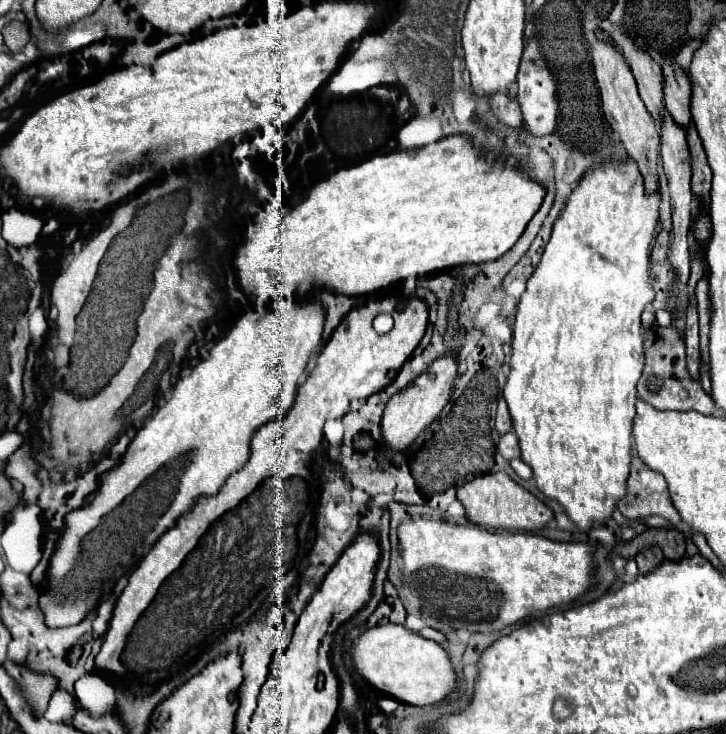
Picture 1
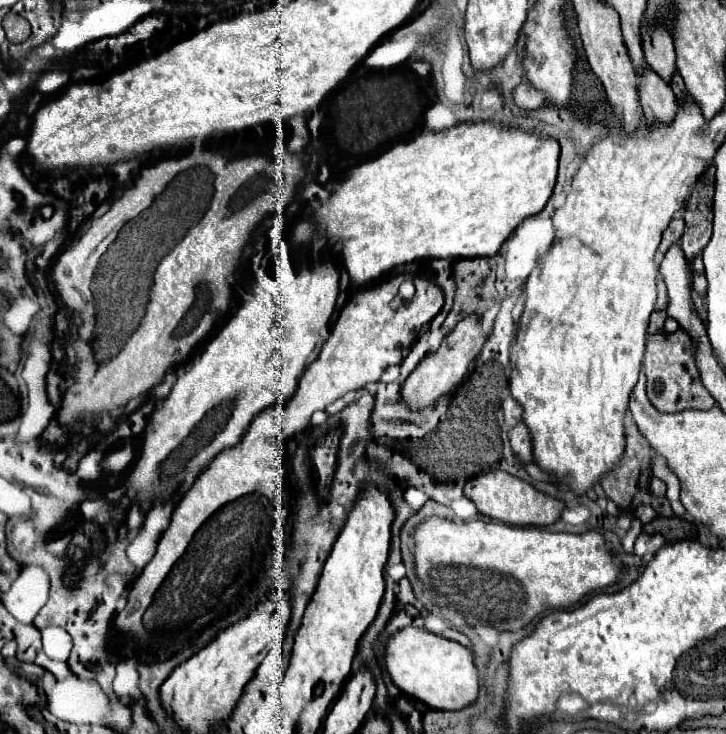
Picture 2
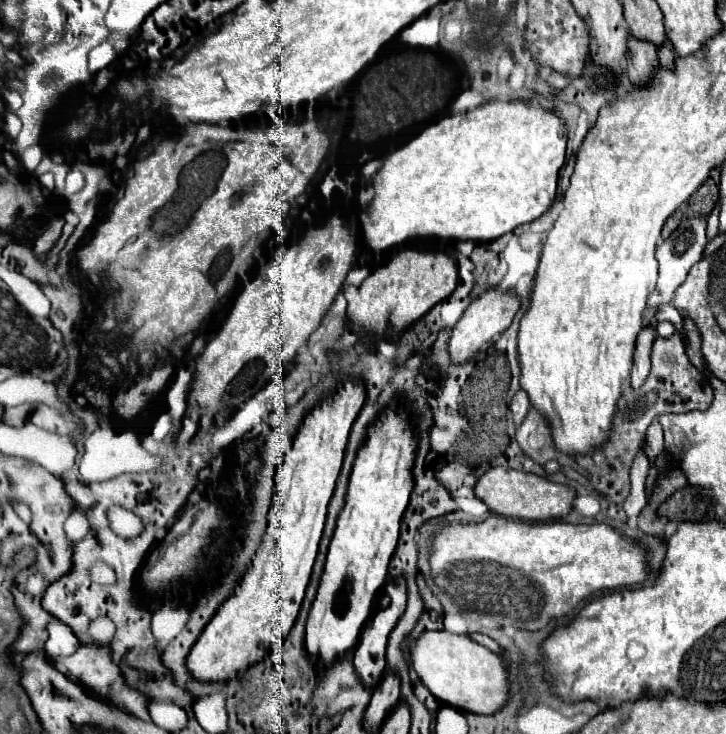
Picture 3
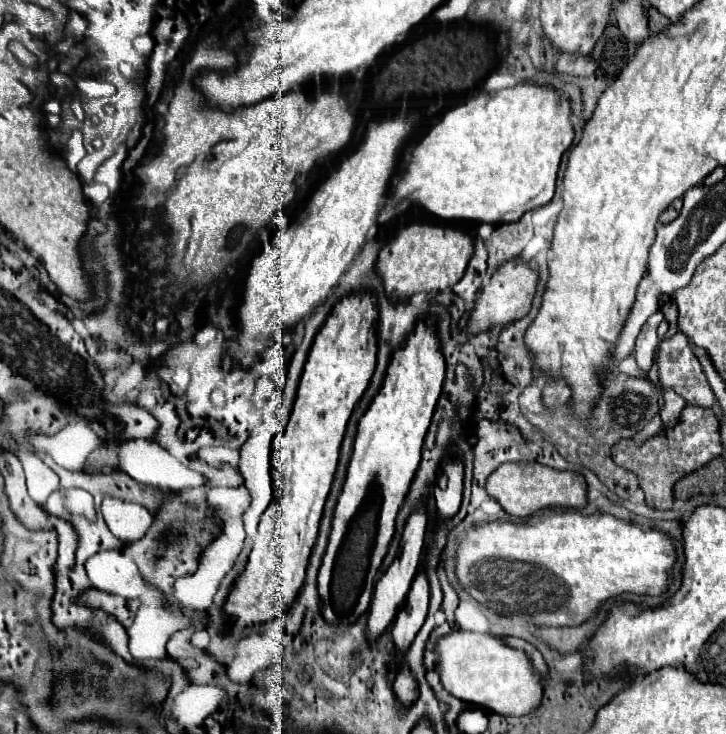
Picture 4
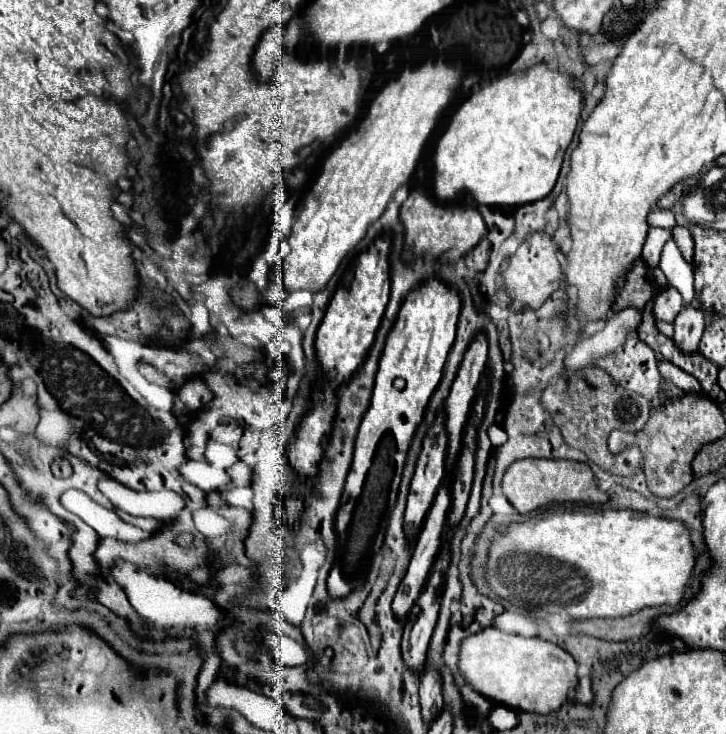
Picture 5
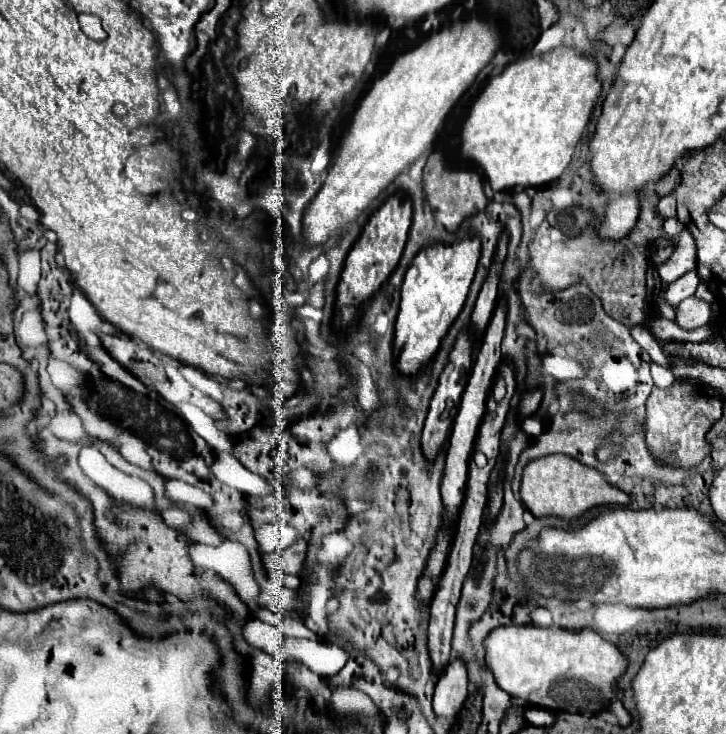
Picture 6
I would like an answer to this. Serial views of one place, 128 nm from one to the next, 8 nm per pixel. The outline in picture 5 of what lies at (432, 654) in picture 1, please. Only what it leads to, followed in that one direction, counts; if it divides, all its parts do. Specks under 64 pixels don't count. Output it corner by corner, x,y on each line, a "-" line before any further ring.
484,628
462,642
460,672
486,698
522,712
550,714
574,700
578,662
572,654
542,638
526,638
498,628

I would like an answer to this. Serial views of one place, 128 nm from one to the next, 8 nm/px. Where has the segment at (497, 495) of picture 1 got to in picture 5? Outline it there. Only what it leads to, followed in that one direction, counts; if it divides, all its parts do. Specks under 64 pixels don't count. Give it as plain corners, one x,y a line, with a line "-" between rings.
518,460
504,474
502,490
510,504
520,512
528,514
550,502
608,502
610,496
602,492
596,478
586,462
576,460

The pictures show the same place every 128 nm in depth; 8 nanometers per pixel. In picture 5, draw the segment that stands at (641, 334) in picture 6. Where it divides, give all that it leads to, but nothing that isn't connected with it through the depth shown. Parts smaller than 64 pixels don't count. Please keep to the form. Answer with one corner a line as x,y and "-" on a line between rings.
658,354
656,358
658,358
658,370
660,370
662,378
674,382
674,384
676,384
678,388
682,388
684,392
700,392
700,382
698,382
692,374
684,372
682,368
674,366
674,364
668,362
668,360
662,360
660,354

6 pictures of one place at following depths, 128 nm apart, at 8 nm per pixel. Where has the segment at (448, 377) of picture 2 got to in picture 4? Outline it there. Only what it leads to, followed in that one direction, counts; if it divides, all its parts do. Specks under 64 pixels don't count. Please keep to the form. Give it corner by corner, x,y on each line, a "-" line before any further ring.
520,256
510,258
504,262
490,278
490,282
482,288
482,296
474,306
472,318
468,322
466,332
476,334
482,330
490,330
496,326
506,326
512,320
522,318
524,314
530,312
532,308
532,298
536,294
536,284
538,284
538,270
530,262
524,262

